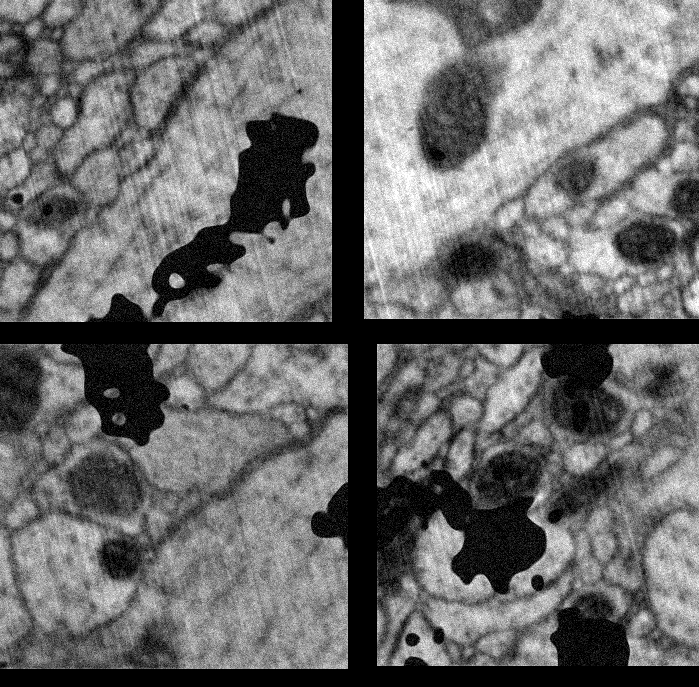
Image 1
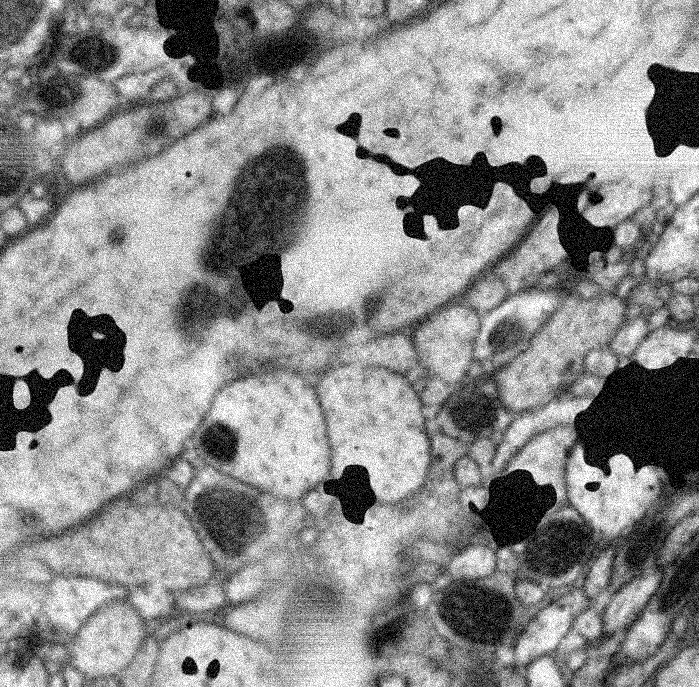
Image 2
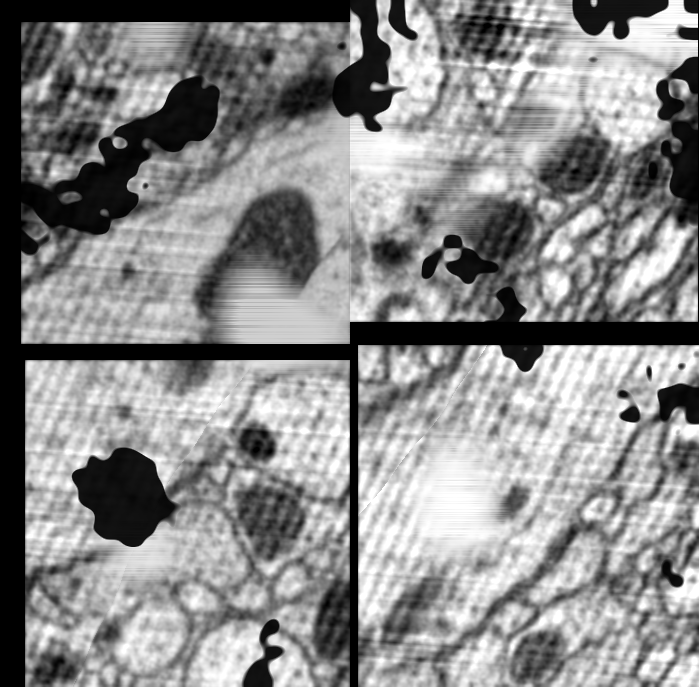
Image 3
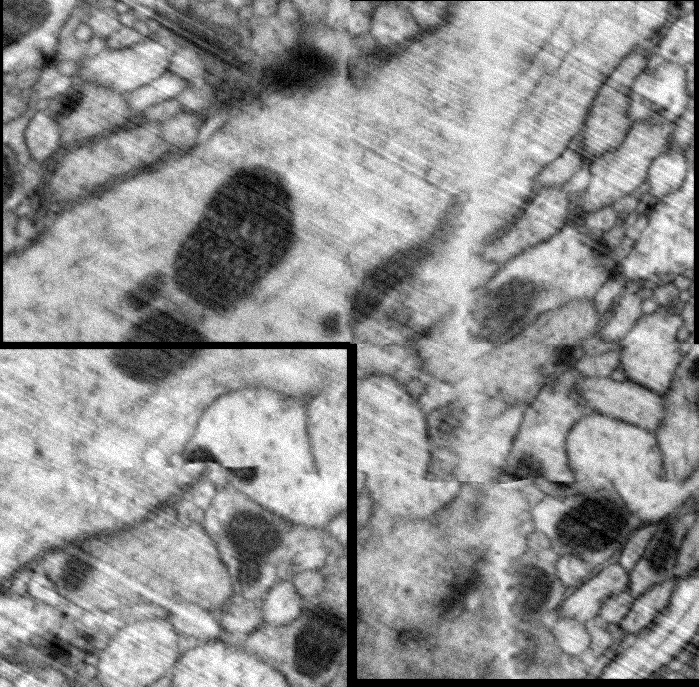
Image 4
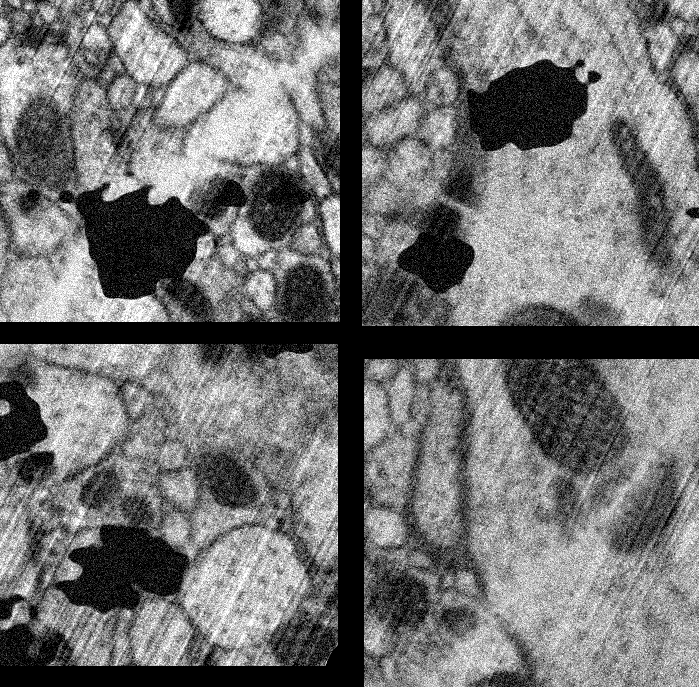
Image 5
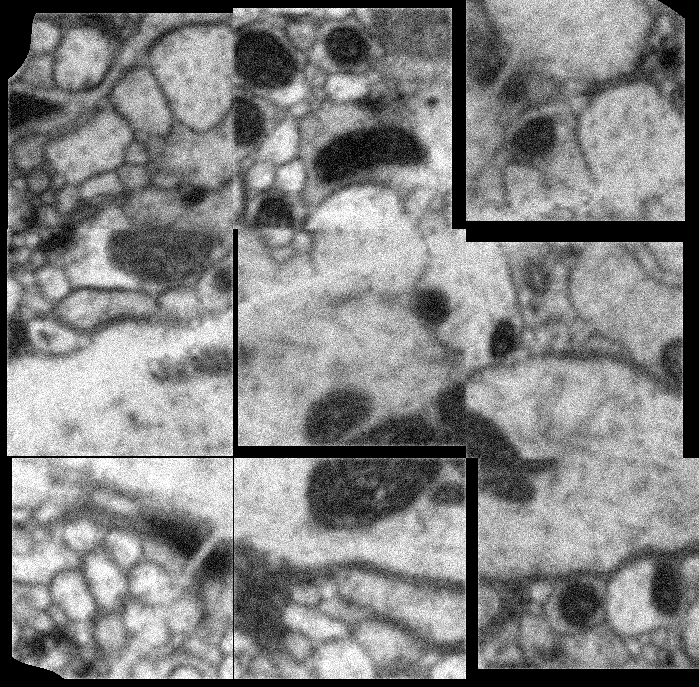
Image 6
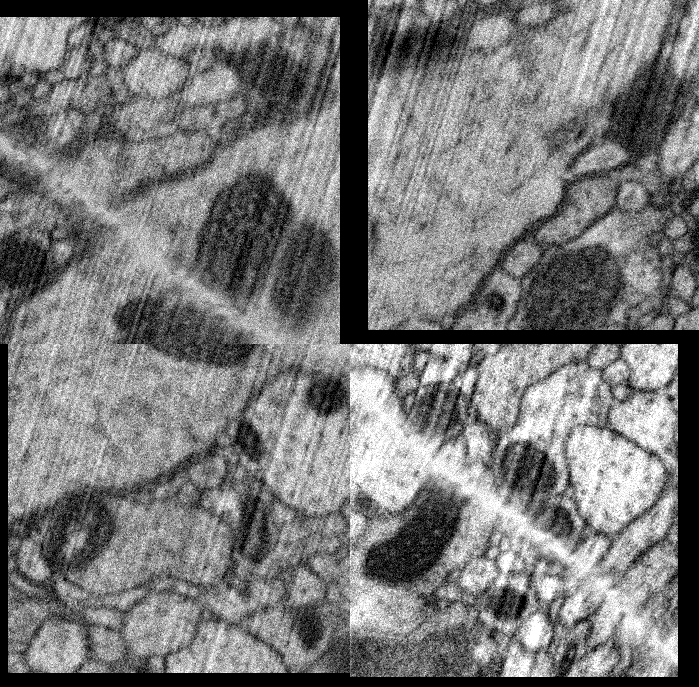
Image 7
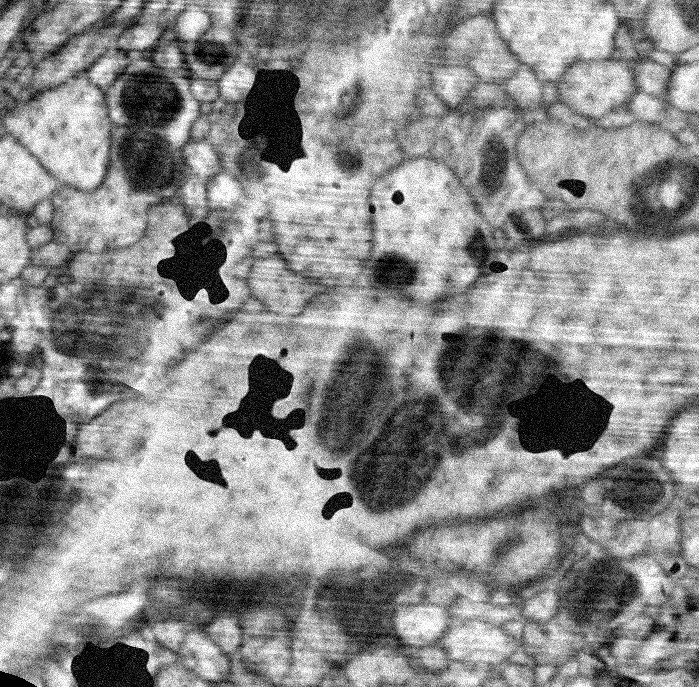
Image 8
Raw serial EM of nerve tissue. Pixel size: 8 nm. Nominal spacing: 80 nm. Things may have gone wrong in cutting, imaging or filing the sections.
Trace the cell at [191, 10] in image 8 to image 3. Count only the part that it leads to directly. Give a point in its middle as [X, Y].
[558, 285]

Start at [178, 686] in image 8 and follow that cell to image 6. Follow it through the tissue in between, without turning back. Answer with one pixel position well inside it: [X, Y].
[68, 589]

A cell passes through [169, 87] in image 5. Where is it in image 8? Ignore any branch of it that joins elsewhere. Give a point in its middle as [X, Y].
[15, 179]

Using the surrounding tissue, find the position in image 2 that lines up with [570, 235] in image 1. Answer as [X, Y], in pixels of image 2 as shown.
[167, 66]

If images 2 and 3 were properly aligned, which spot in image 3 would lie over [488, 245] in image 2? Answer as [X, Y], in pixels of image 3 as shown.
[508, 571]

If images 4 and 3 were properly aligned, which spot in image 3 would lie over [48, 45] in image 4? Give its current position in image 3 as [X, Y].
[73, 74]

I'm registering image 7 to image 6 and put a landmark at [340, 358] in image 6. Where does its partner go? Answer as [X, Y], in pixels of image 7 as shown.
[332, 311]

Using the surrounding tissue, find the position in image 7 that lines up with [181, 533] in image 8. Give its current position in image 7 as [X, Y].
[504, 95]

